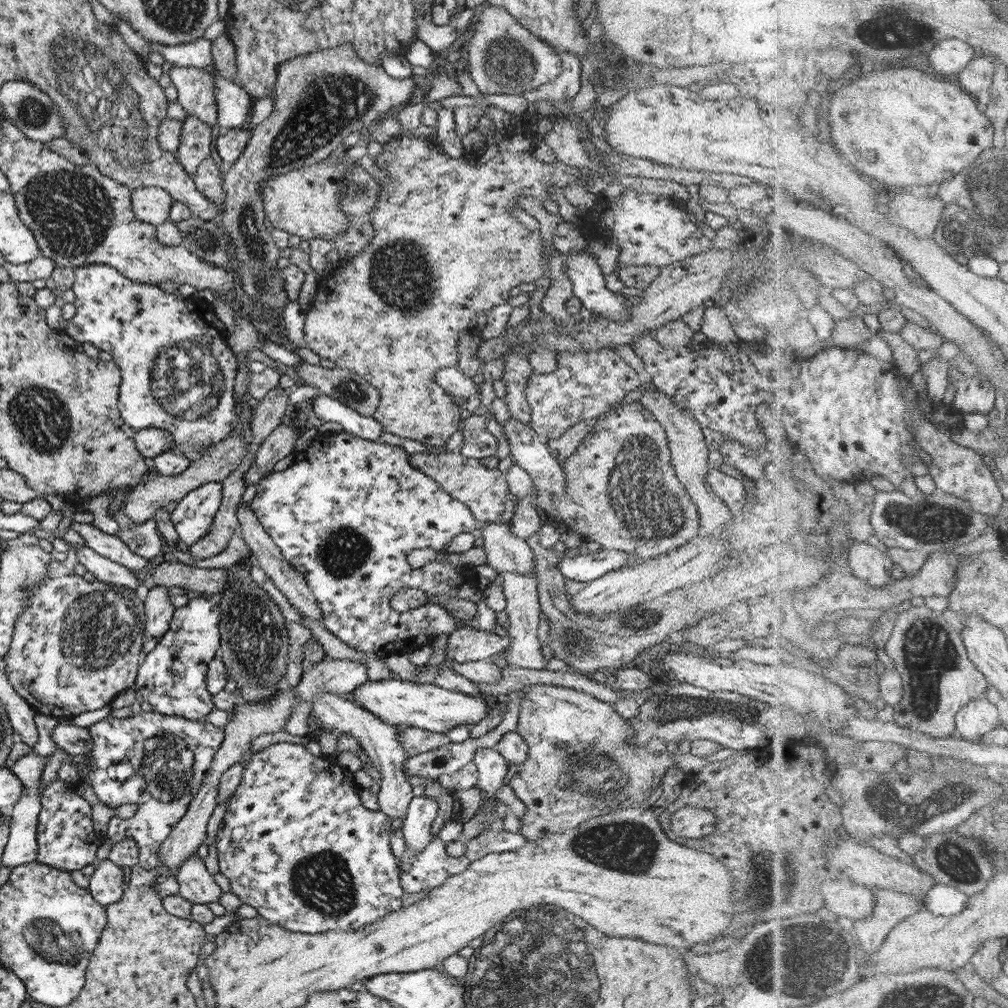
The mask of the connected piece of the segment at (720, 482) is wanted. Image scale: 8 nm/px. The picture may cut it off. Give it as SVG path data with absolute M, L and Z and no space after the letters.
M709 468L705 482L710 489L728 506L730 510L739 510L745 504L746 483L721 473L719 469Z

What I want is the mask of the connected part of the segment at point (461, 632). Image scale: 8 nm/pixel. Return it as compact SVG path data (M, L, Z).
M461 624L461 627L448 634L444 654L446 660L458 663L488 660L491 655L508 648L509 645L509 637L501 637L495 633L491 636L485 631Z

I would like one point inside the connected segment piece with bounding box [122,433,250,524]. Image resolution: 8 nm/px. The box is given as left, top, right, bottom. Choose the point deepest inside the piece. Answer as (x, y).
(216, 462)

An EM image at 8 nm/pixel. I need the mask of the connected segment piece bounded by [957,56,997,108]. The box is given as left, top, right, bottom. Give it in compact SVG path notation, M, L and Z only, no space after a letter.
M975 58L971 63L958 74L961 84L965 90L979 101L983 108L991 100L991 87L993 87L993 77L995 77L997 64L987 58Z

